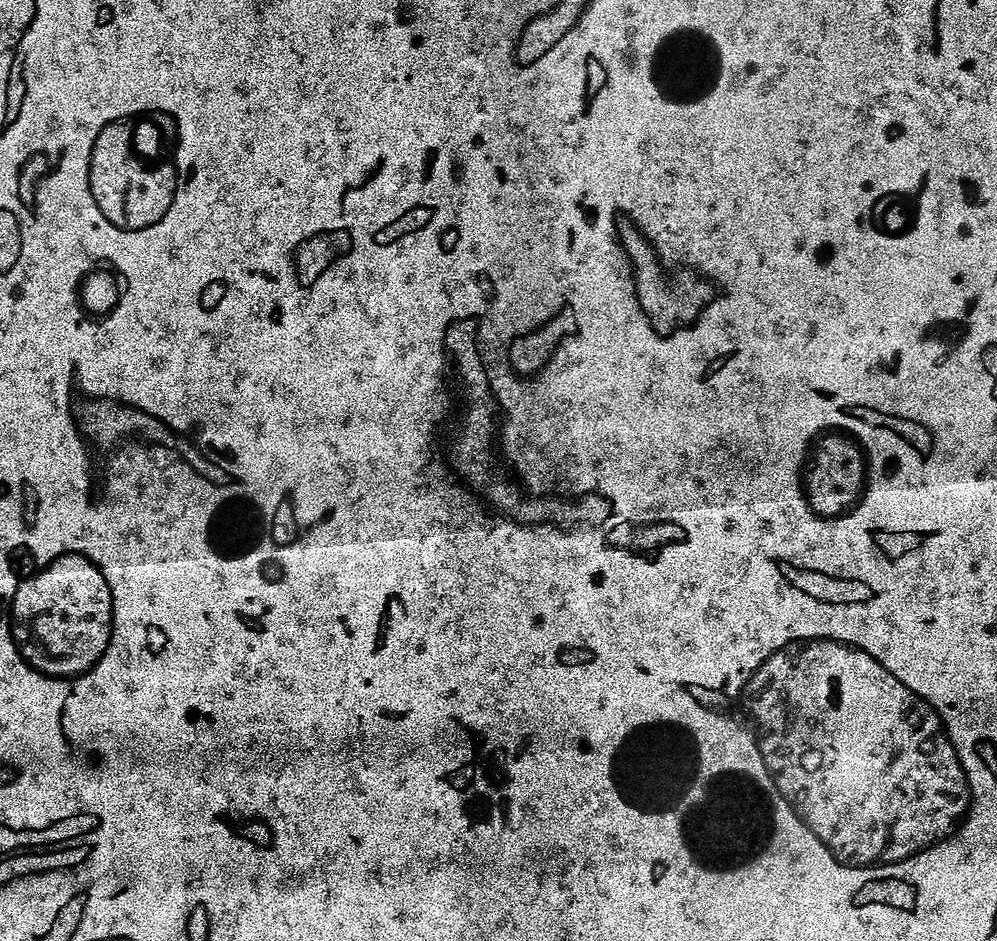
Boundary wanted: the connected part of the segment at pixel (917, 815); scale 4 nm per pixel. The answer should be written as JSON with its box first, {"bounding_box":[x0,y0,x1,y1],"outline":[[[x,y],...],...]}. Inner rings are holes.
{"bounding_box":[708,636,972,872],"outline":[[[796,636],[796,640],[788,640],[788,644],[780,644],[780,648],[772,648],[772,652],[768,652],[768,656],[764,656],[764,660],[760,660],[760,664],[752,668],[752,672],[748,672],[748,680],[744,680],[744,684],[736,688],[736,696],[728,700],[728,708],[708,708],[708,712],[724,712],[724,716],[728,716],[732,724],[740,724],[740,728],[748,732],[748,740],[752,740],[752,748],[756,748],[756,756],[760,756],[760,764],[764,764],[764,776],[768,776],[768,784],[772,784],[772,792],[776,792],[776,800],[780,800],[780,804],[784,804],[784,808],[792,812],[792,820],[800,820],[800,828],[804,828],[804,832],[808,832],[812,840],[818,840],[820,848],[828,852],[828,860],[832,860],[836,868],[844,868],[844,872],[884,872],[884,868],[894,866],[898,862],[906,862],[911,856],[924,852],[934,844],[941,844],[943,840],[953,835],[972,807],[972,791],[968,785],[966,770],[958,758],[958,750],[952,744],[948,733],[944,731],[944,723],[940,721],[940,715],[932,709],[930,702],[914,694],[914,690],[907,688],[899,678],[894,678],[894,674],[890,674],[890,670],[886,670],[886,666],[882,666],[882,662],[878,662],[877,656],[872,656],[868,648],[860,648],[860,644],[852,644],[852,640],[836,640],[836,636]]]}

